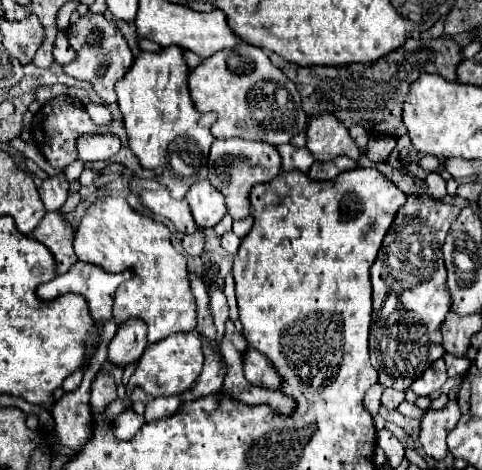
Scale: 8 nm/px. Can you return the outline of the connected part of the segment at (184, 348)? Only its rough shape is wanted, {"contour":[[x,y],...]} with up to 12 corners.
{"contour":[[196,332],[150,344],[130,378],[178,396],[202,372]]}

